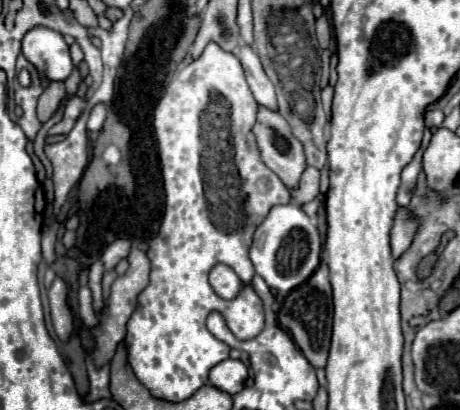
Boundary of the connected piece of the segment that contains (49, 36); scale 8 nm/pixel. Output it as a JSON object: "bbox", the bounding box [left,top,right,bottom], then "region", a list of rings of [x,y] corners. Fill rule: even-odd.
{"bbox":[22,27,72,81],"region":[[[34,27],[22,37],[24,57],[44,71],[50,81],[64,81],[72,73],[72,59],[64,37],[48,27]]]}

